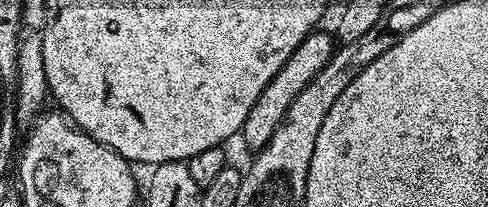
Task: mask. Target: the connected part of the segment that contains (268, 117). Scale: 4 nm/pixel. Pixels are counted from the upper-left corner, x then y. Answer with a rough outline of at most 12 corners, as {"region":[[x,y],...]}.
{"region":[[313,31],[253,102],[241,133],[273,138],[293,98],[329,62],[330,31]]}

